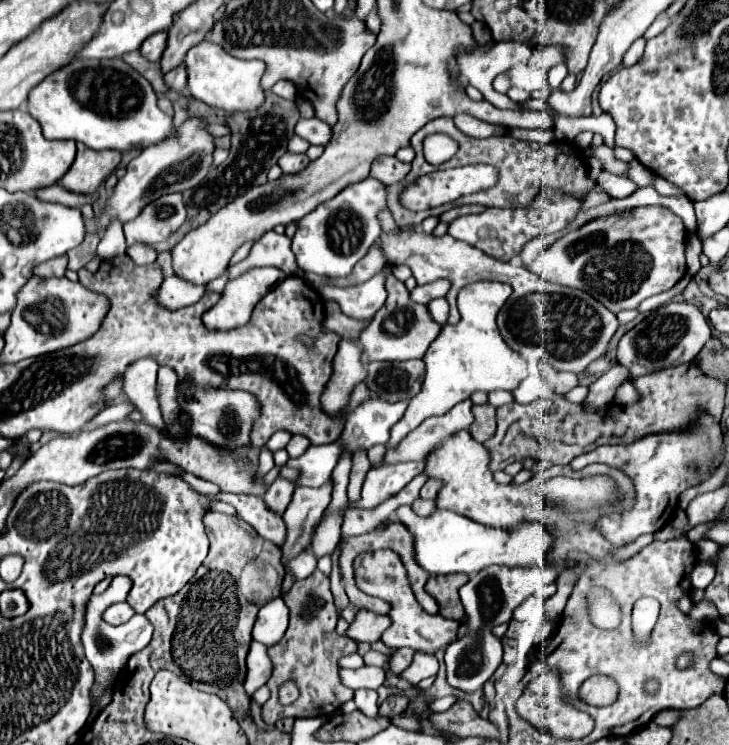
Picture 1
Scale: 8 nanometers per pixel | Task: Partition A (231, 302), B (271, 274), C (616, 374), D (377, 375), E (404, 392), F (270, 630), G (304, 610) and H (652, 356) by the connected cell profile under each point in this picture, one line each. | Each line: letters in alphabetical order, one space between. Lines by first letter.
A B
C
D E
F
G
H

